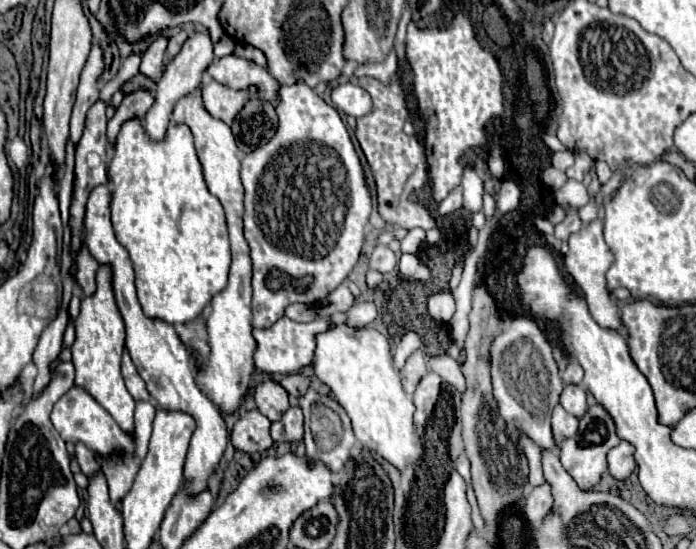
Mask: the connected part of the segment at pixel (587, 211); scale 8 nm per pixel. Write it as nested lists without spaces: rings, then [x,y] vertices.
[[[593,196],[589,198],[589,204],[587,204],[587,206],[579,208],[579,216],[581,216],[583,224],[589,224],[593,218],[597,218],[597,216],[599,216],[599,208],[597,208],[597,204],[595,204],[595,198],[593,198]]]

